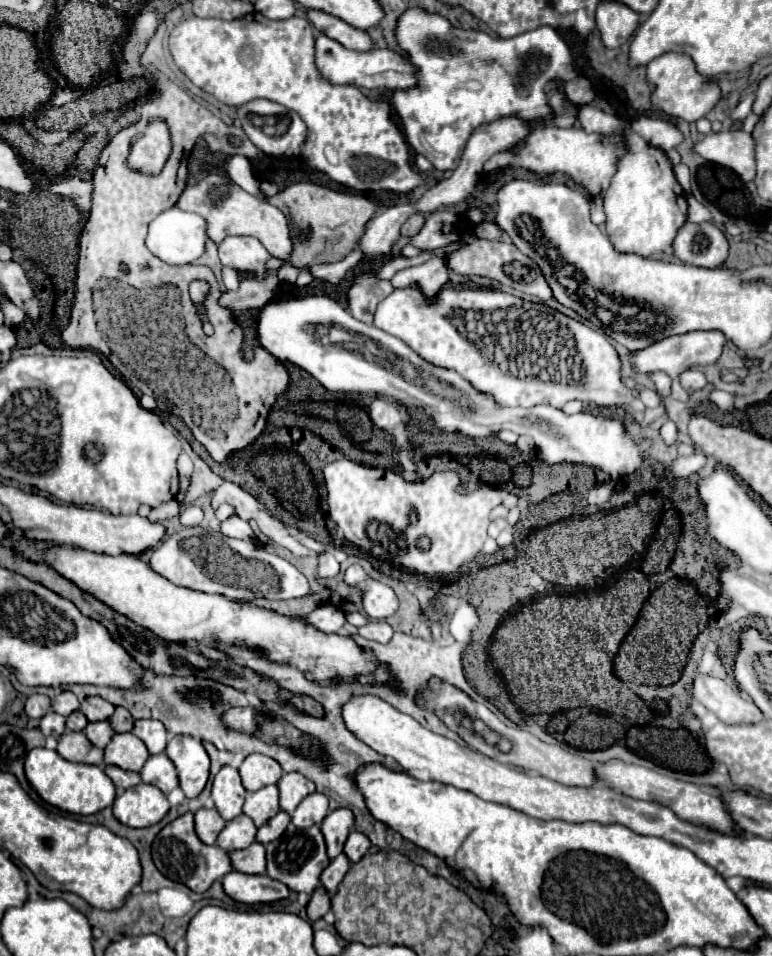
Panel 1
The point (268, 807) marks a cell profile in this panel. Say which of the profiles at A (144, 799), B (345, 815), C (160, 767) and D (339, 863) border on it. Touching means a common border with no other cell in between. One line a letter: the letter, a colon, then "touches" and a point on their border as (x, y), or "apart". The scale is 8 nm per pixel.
A: apart
B: apart
C: apart
D: apart

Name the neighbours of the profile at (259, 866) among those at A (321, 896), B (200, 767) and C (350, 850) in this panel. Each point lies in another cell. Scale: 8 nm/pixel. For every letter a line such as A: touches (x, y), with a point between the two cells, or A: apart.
A: apart
B: apart
C: apart

